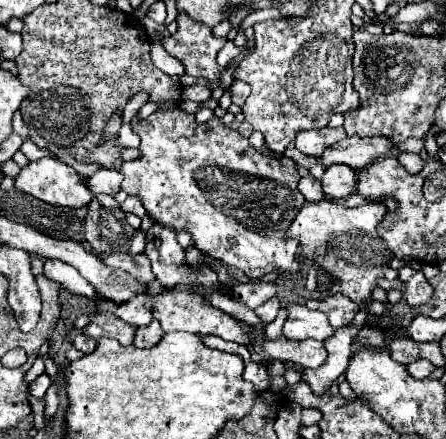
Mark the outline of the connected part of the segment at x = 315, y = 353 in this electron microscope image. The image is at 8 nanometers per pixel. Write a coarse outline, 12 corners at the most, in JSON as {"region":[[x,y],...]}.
{"region":[[265,338],[265,352],[281,362],[317,368],[323,342]]}

